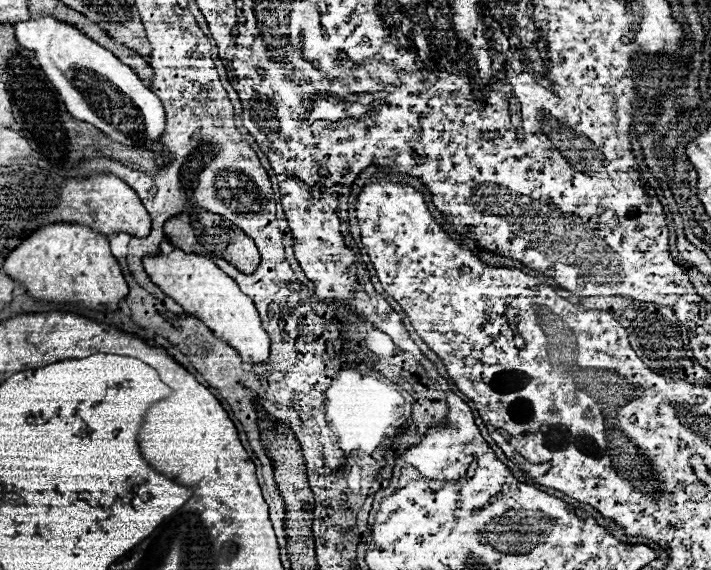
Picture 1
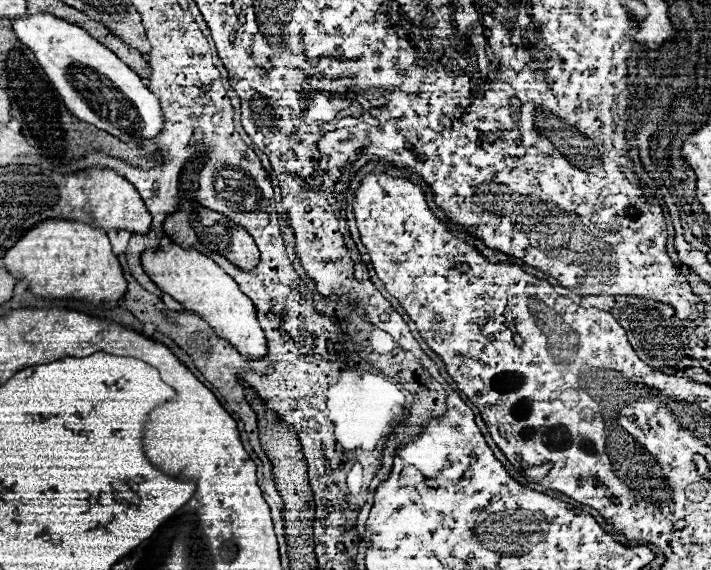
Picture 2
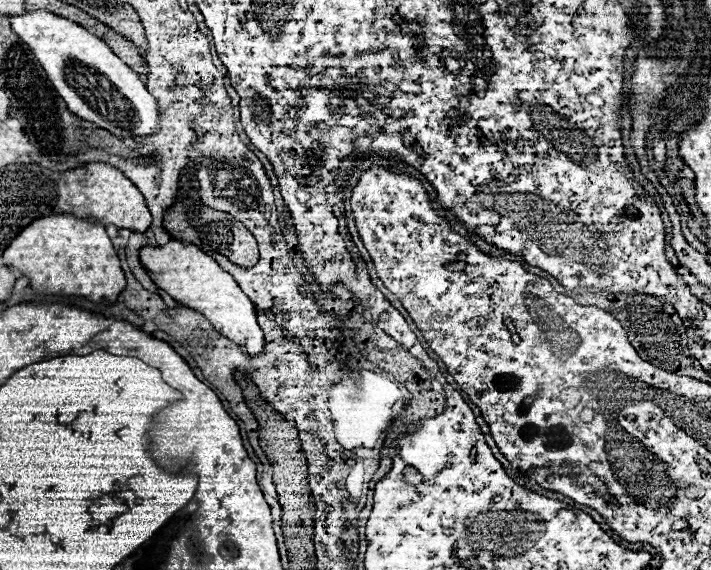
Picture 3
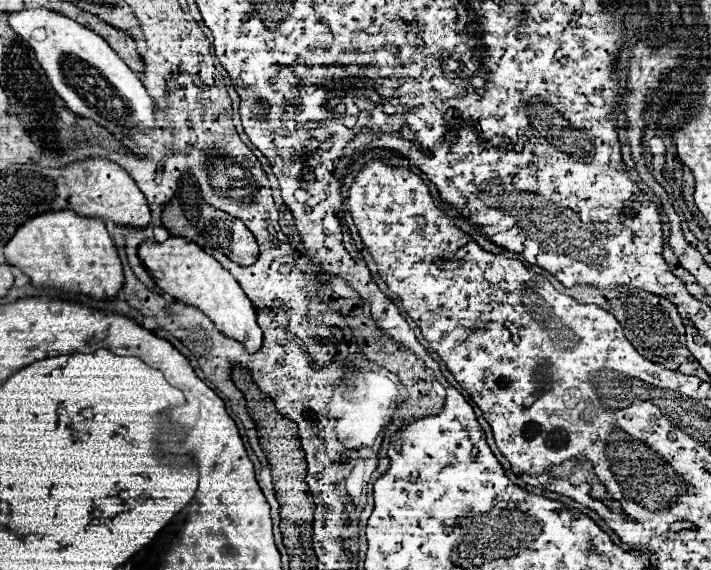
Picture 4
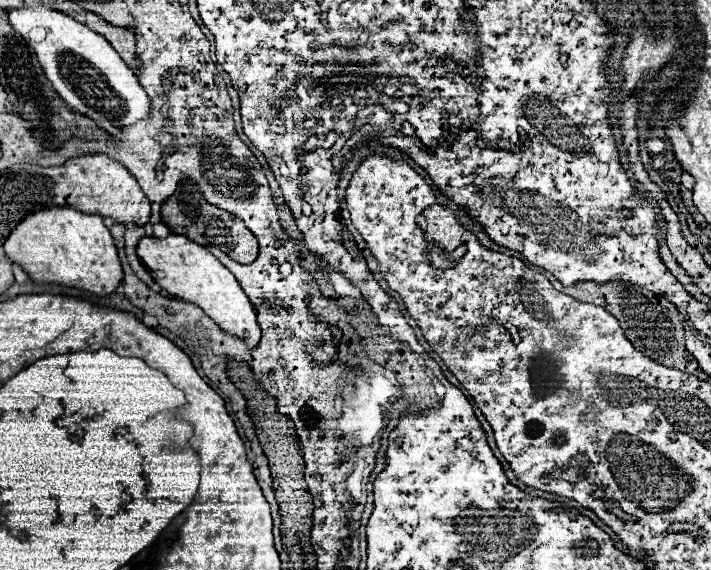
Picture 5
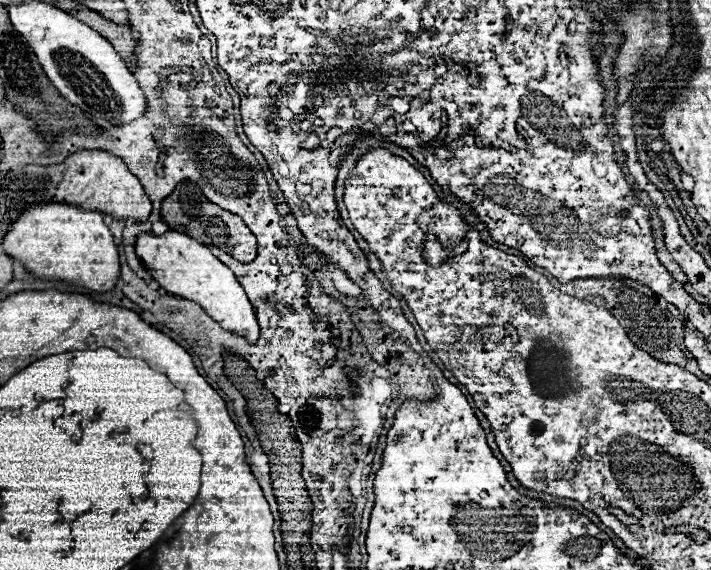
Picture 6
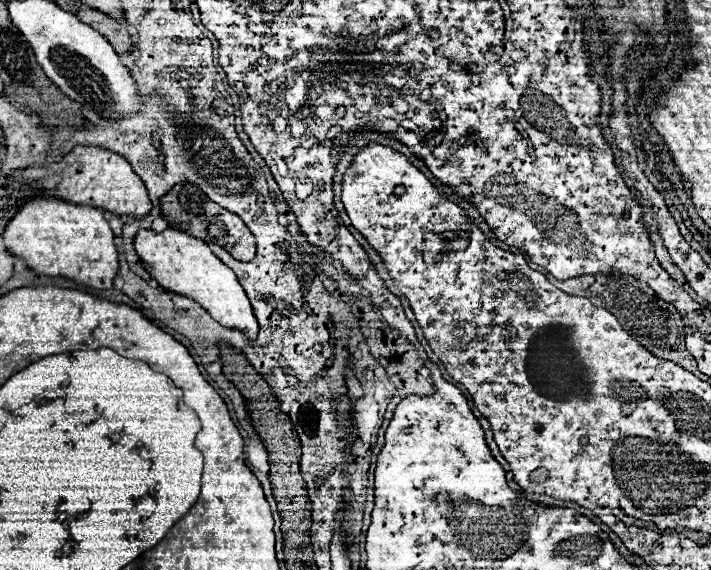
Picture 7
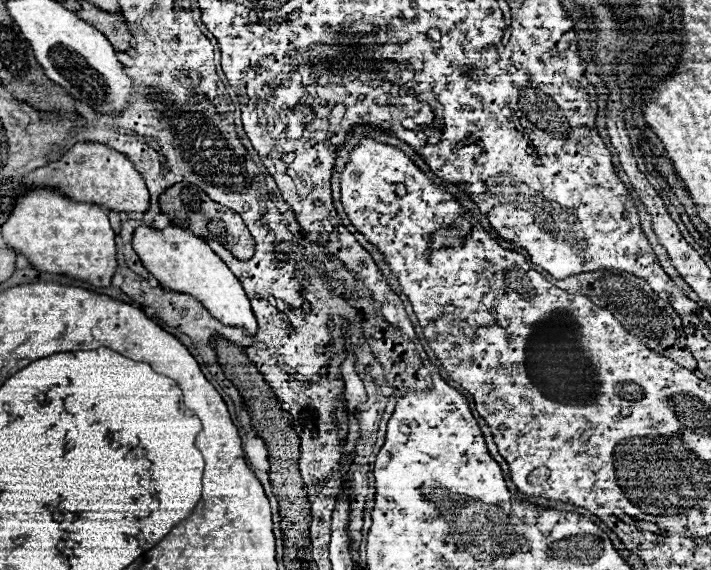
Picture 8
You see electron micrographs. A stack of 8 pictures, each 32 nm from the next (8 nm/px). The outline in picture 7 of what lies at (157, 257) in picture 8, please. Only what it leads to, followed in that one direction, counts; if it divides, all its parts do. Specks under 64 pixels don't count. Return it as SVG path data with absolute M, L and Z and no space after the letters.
M166 228L164 232L138 230L138 234L134 236L134 248L144 268L152 278L158 280L162 288L194 298L222 326L242 330L250 340L258 336L258 322L244 288L240 286L236 274L218 256L212 254L204 240L196 240L188 232L176 228Z

